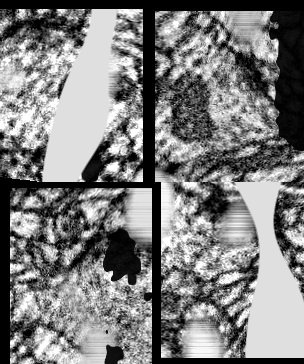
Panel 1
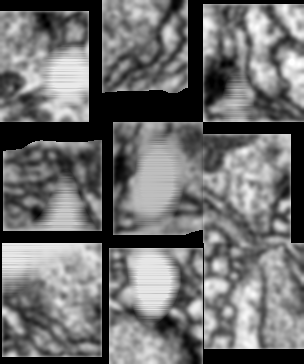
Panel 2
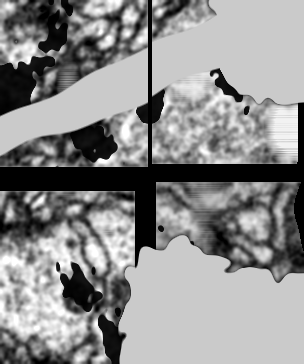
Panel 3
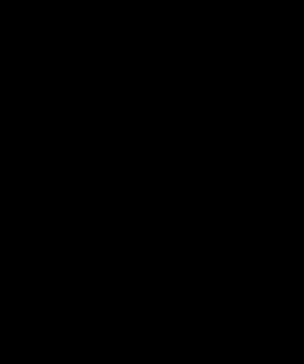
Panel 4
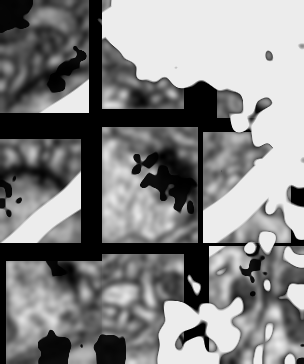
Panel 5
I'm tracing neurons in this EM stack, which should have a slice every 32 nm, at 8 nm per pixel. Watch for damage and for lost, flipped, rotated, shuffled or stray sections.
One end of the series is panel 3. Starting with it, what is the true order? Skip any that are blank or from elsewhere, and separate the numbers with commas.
3, 5, 1, 2

